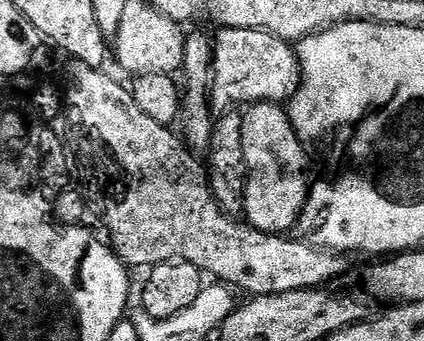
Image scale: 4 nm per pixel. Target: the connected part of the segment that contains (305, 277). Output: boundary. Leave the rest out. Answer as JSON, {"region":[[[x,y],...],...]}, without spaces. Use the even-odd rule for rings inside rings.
{"region":[[[80,67],[75,70],[80,76],[80,85],[78,88],[84,89],[84,101],[88,101],[88,125],[93,125],[96,133],[100,133],[100,137],[104,137],[104,141],[108,141],[108,145],[112,145],[112,149],[116,149],[117,157],[123,162],[124,169],[127,170],[129,181],[131,182],[131,193],[128,196],[128,201],[125,201],[123,209],[116,216],[112,217],[110,222],[110,235],[112,236],[112,249],[116,252],[117,257],[129,267],[135,265],[145,265],[151,267],[154,265],[165,265],[167,261],[185,261],[194,267],[198,267],[200,272],[207,275],[209,278],[215,279],[217,282],[223,283],[233,290],[245,289],[248,295],[252,297],[269,297],[270,295],[278,295],[279,293],[289,293],[290,291],[302,291],[303,289],[319,289],[321,287],[331,286],[331,281],[335,277],[340,277],[348,269],[348,261],[343,252],[325,249],[314,245],[308,245],[305,241],[293,239],[291,236],[281,235],[279,233],[263,233],[260,229],[253,229],[251,225],[240,219],[233,219],[229,214],[224,212],[224,208],[212,198],[212,188],[208,186],[208,179],[205,170],[195,161],[193,154],[187,144],[179,136],[177,138],[171,132],[169,126],[155,122],[154,119],[146,115],[141,107],[138,107],[134,101],[134,95],[131,88],[127,84],[119,85],[114,78],[108,73],[100,73],[96,67]]]}

